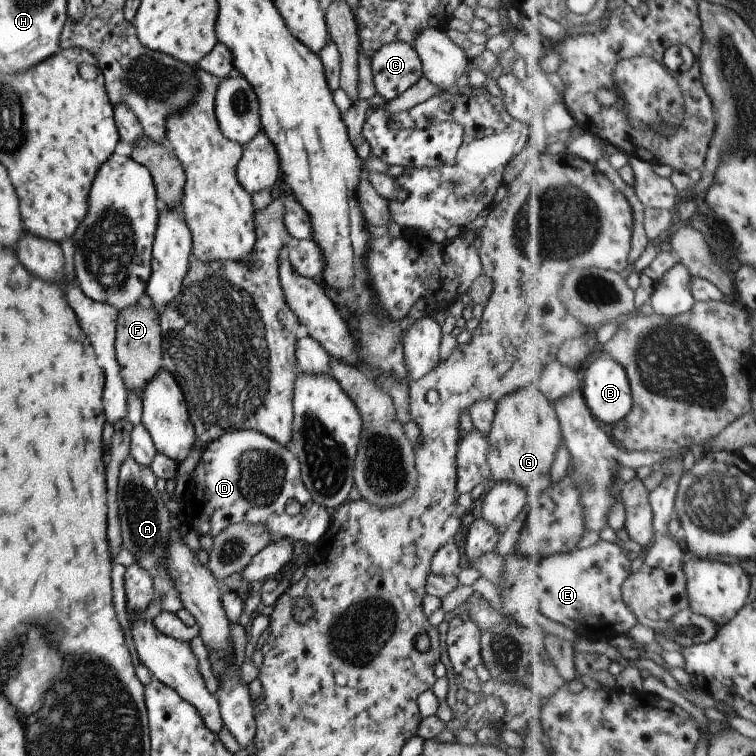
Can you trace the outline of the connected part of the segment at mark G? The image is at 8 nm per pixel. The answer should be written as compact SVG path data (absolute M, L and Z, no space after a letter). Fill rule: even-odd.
M526 386L498 400L487 441L488 464L496 481L514 482L538 492L562 469L565 438L561 417L540 387Z

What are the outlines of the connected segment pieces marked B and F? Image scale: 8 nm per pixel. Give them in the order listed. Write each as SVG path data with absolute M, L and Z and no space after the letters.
M606 353L602 354L584 371L582 390L592 412L607 429L613 429L634 410L634 390L629 372L620 362Z
M144 294L134 306L126 306L117 312L115 349L120 376L128 392L142 396L146 384L163 368L160 313Z

